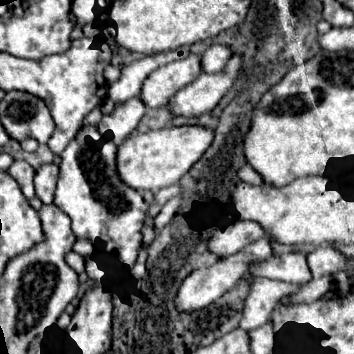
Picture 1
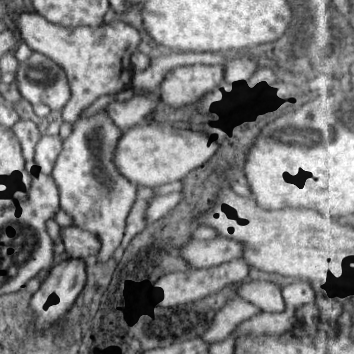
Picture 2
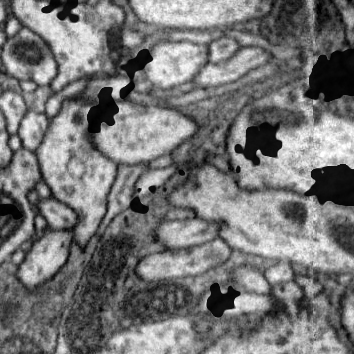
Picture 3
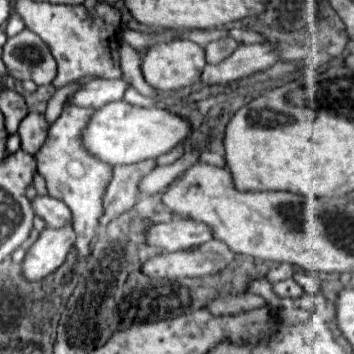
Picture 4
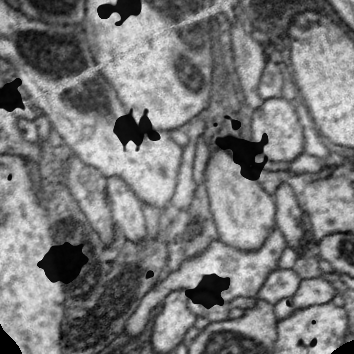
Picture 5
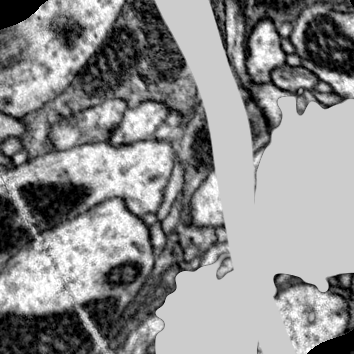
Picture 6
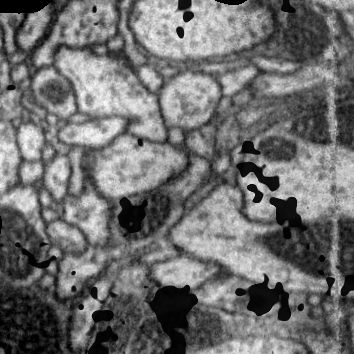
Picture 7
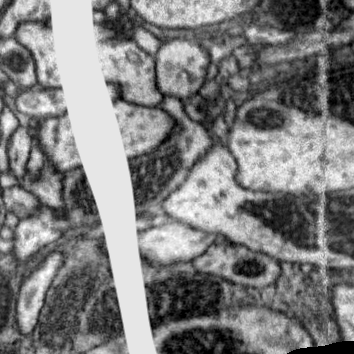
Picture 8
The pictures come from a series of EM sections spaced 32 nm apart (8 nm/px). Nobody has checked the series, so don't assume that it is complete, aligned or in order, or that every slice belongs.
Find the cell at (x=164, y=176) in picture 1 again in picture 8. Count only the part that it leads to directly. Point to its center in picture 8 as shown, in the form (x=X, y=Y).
(x=126, y=131)

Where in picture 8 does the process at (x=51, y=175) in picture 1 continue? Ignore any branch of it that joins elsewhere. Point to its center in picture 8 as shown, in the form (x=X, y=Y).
(x=20, y=146)

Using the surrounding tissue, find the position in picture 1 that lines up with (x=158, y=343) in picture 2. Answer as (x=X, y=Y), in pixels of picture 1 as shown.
(x=201, y=343)

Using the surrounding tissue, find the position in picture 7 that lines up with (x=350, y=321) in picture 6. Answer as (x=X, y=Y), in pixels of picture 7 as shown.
(x=137, y=0)

